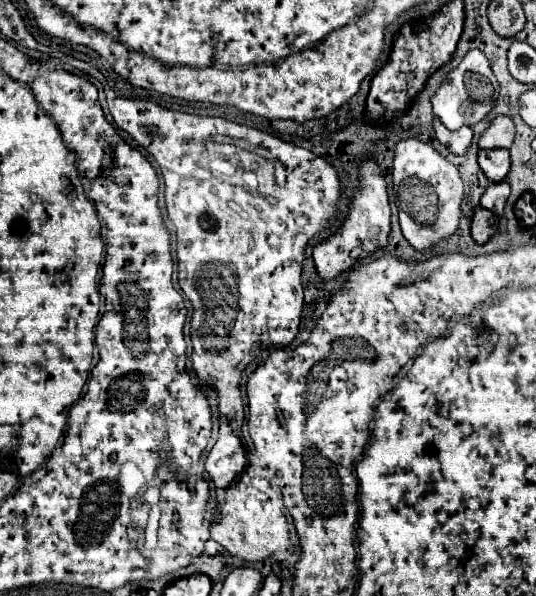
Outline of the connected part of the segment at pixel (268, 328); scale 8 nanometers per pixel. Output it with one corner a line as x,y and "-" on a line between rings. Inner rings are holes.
99,74
97,80
103,84
107,106
115,124
127,134
131,134
139,142
139,146
149,150
149,154
159,164
165,180
167,216
175,226
175,230
172,228
172,233
169,232
173,272
177,270
179,260
179,283
178,275
171,277
173,287
183,300
186,296
189,298
195,310
191,316
193,372
203,384
215,390
221,414
219,438
205,460
205,470
215,484
219,502
219,520
215,520
215,524
211,526
211,538
239,560
265,560
273,556
279,548
289,544
289,524
283,516
283,500
271,488
271,484
253,482
257,478
249,478
243,474
243,470
247,468
247,452
241,444
241,376
247,364
253,362
255,346
267,344
267,348
285,348
299,334
303,312
301,272
305,262
305,248
313,236
317,236
337,220
337,202
341,198
339,176
325,158
315,156
305,148
287,144
271,134
239,126
235,122
215,116
193,116
185,112
173,112
149,100
117,96
105,74
-
239,140
247,140
247,146
239,146
-
213,142
219,142
219,146
209,146
-
259,144
263,144
263,148
267,148
271,156
259,156
253,148
-
243,172
251,172
251,176
255,176
255,184
243,184
-
269,236
277,236
277,240
271,242

